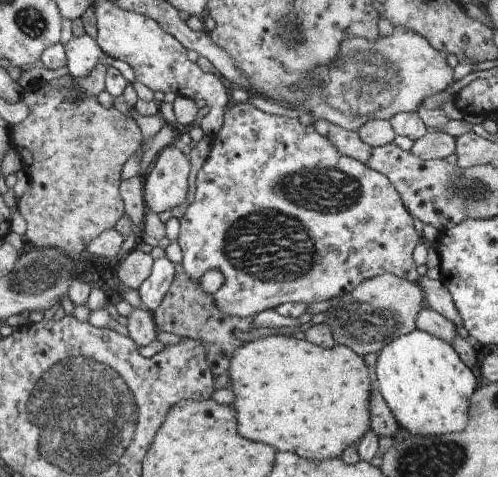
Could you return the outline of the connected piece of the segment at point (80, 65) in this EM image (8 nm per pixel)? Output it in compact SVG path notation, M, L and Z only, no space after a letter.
M87 33L82 34L82 36L73 36L68 43L64 44L64 48L69 74L77 81L85 79L96 64L113 66L120 70L122 76L129 83L132 84L136 81L129 64L108 56Z

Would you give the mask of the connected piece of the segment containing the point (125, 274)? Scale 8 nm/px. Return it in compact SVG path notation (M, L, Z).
M133 248L124 256L118 268L118 278L126 287L138 290L140 285L150 276L153 267L151 254Z

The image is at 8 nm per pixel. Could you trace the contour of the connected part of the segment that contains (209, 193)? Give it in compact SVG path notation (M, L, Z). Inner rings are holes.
M247 101L238 102L232 108L225 110L225 122L217 134L209 156L197 173L194 202L188 206L179 220L178 241L186 274L192 275L197 280L200 280L208 270L218 270L223 274L224 283L213 294L218 310L230 316L244 318L244 316L254 316L268 308L275 309L281 304L304 302L309 305L344 296L354 288L358 288L365 280L382 274L392 273L410 282L418 281L419 274L416 271L417 265L412 257L412 251L423 239L414 227L413 216L406 210L392 181L386 176L336 150L336 146L329 138L318 134L313 125L303 126L298 118L265 113Z

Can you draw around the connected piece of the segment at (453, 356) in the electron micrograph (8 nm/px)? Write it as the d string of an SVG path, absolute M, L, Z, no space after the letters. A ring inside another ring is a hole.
M417 328L392 340L377 356L378 390L400 428L433 437L462 432L468 426L470 398L481 382L449 342Z

